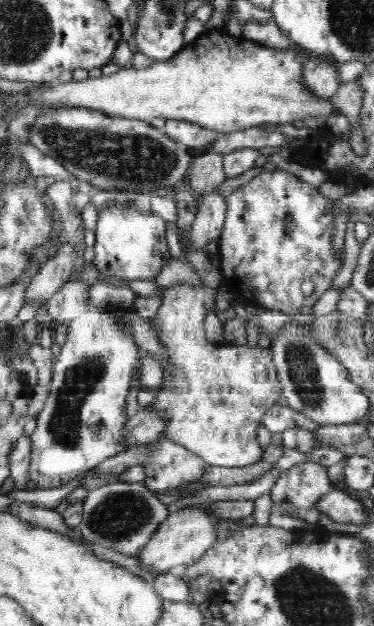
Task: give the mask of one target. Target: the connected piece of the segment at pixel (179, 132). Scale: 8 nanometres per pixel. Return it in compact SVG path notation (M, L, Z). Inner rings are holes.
M169 120L165 123L166 135L186 148L208 148L220 133L203 128L197 123L181 120Z

